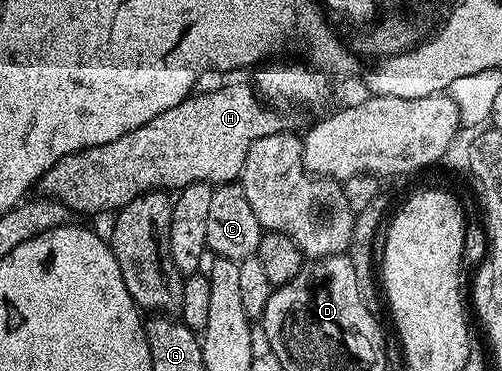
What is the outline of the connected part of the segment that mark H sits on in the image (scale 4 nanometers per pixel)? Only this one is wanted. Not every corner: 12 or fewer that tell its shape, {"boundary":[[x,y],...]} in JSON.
{"boundary":[[223,86],[57,160],[74,213],[234,183],[282,113]]}

